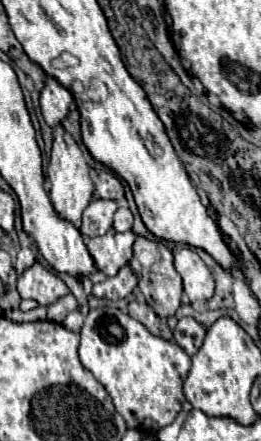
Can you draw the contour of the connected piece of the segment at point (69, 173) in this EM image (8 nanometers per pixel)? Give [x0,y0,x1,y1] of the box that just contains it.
[47,125,93,223]

